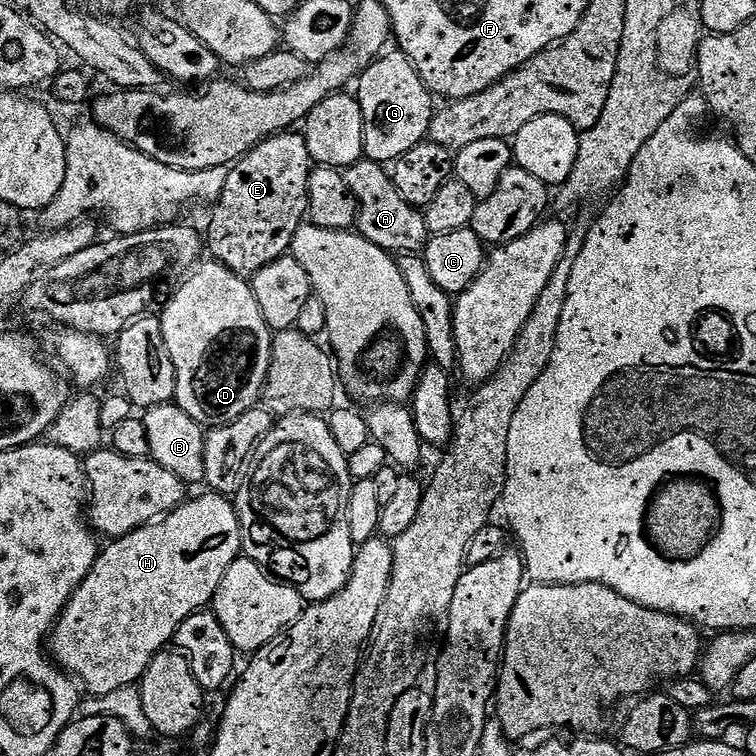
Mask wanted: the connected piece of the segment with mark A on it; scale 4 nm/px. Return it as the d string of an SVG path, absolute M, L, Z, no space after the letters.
M362 158L357 164L343 169L343 173L346 186L350 186L350 194L356 199L359 235L389 254L423 253L430 239L425 213L410 207L402 194L398 194L389 169L375 160Z

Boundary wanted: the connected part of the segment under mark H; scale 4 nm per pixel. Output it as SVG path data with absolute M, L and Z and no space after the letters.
M207 495L200 496L197 500L192 500L192 498L185 499L180 507L169 512L167 516L146 525L145 528L140 528L138 531L130 533L129 536L121 536L105 543L108 545L105 548L103 545L102 551L97 555L94 566L90 570L90 574L78 586L78 590L72 595L67 606L65 606L60 619L56 621L56 626L50 633L51 659L59 667L63 668L69 676L79 681L85 689L88 687L92 691L89 693L93 697L99 698L108 694L114 694L116 690L133 687L142 679L144 671L148 669L153 658L159 652L165 651L175 641L178 626L182 626L182 622L186 622L186 618L190 618L190 614L207 609L211 605L214 594L218 590L218 582L222 582L226 570L230 570L232 563L241 559L240 523L238 522L235 503L227 496Z

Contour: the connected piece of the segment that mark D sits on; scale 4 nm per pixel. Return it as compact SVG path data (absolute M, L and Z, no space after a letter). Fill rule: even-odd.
M215 262L201 263L189 275L188 279L176 289L176 293L173 294L172 299L164 305L162 311L159 313L159 318L160 325L162 326L162 338L166 338L166 350L170 350L170 358L176 367L176 399L174 403L182 410L186 410L186 414L190 414L190 418L194 418L194 422L203 424L205 429L208 430L221 428L230 422L234 422L238 418L242 418L242 414L246 414L249 410L257 407L261 403L264 395L266 374L270 370L272 337L274 333L268 327L266 318L262 318L262 310L258 310L258 298L254 298L252 285L245 277L234 274L225 264Z

